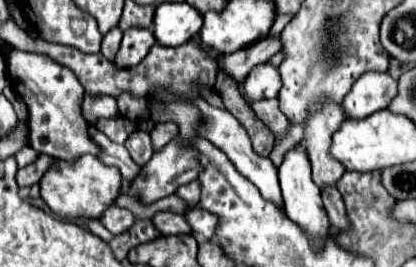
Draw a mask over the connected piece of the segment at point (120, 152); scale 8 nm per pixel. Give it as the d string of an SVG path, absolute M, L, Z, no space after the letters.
M89 125L87 131L89 131L91 139L101 147L101 153L97 155L101 163L105 163L105 165L115 165L115 167L121 171L123 179L127 179L127 181L131 181L131 179L137 177L137 173L139 173L141 167L131 161L127 149L125 149L123 145L109 141L109 139L105 137L105 133L101 133L99 129L95 129L95 127L91 127L91 125Z

